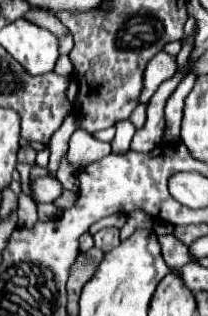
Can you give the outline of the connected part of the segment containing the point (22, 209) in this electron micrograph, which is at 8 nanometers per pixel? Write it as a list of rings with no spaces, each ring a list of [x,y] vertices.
[[[22,192],[18,198],[18,226],[31,229],[37,220],[37,204]]]

